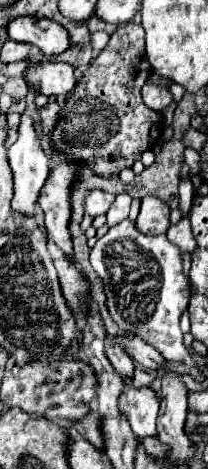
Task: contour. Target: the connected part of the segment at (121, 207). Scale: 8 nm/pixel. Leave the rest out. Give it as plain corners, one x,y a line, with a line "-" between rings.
119,194
119,196
115,196
115,200
113,200
113,204
111,204
109,212
107,212
107,224
113,226
113,224
121,222
121,220
129,214
129,204
131,204
129,194

